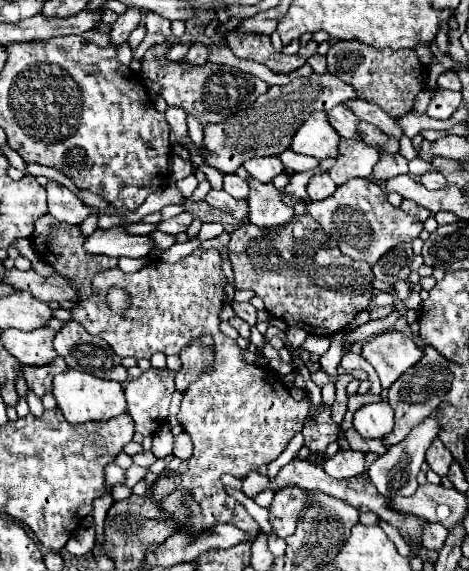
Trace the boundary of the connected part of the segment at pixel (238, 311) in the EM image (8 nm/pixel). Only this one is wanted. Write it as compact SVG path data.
M231 302L231 308L233 308L235 316L243 318L245 322L249 322L249 326L255 326L257 324L257 318L255 318L257 310L249 302Z

